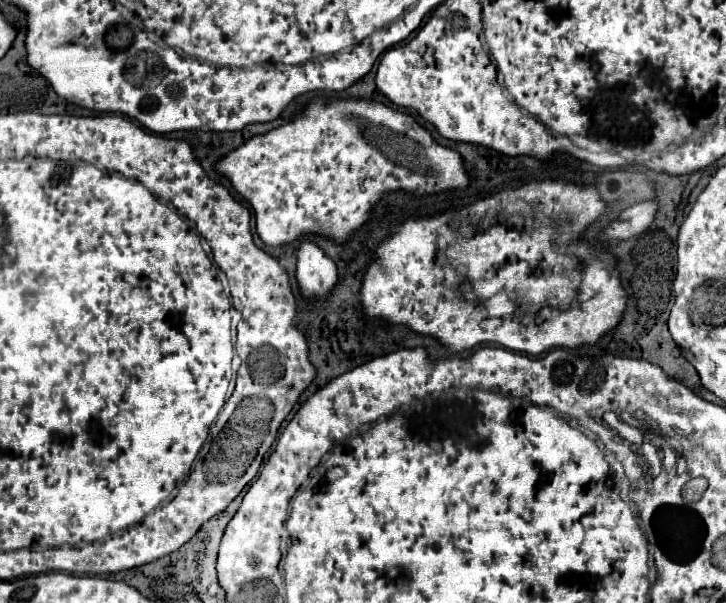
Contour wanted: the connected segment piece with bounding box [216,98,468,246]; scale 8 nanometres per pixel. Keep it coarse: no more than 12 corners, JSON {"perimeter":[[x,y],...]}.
{"perimeter":[[316,98],[216,170],[270,246],[468,186],[410,114]]}

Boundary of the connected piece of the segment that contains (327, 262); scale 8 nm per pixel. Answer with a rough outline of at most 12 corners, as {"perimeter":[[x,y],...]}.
{"perimeter":[[310,240],[296,252],[304,296],[336,284],[336,264]]}

